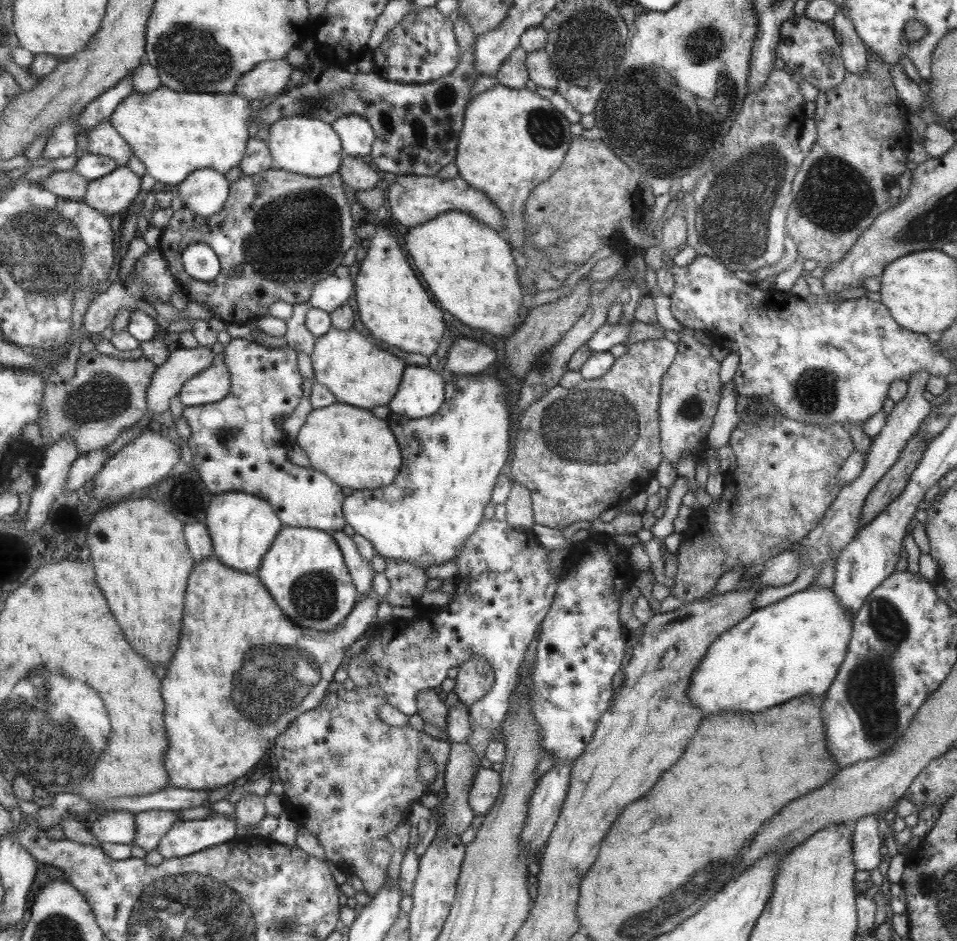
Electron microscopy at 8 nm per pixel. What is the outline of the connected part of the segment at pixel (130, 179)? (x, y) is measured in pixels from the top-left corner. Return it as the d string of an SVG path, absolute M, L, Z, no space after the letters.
M118 166L107 176L89 181L83 201L107 217L115 216L133 204L139 183L140 178L128 166Z

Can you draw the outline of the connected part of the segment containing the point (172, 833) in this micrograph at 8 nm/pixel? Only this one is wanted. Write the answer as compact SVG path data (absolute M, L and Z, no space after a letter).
M212 813L207 818L175 821L159 839L156 849L163 859L189 856L227 843L236 834L233 816Z

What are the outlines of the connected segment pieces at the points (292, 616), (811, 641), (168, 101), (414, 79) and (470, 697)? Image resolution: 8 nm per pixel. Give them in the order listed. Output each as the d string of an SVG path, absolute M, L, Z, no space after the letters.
M282 526L256 574L272 599L293 624L305 630L335 629L351 614L355 585L345 570L344 556L331 534L320 529Z
M809 585L765 607L753 610L747 618L715 639L692 674L688 699L699 710L747 710L759 712L775 704L783 704L795 696L821 696L840 670L852 638L853 614L842 607L832 589Z
M161 86L157 90L153 90L150 93L131 93L129 96L123 99L123 102L119 104L117 110L112 114L110 121L113 123L113 126L117 129L117 132L121 133L121 137L131 146L133 157L139 159L139 162L144 164L146 173L157 182L157 184L171 184L178 185L183 182L189 174L197 169L213 169L218 173L224 173L226 170L229 170L232 166L239 166L241 160L246 154L248 148L247 133L249 118L253 114L253 110L249 108L249 100L245 100L244 96L239 96L238 94L229 93L229 94L205 94L204 92L175 92L172 89L165 88Z
M434 7L409 13L387 32L382 45L370 51L373 69L385 81L419 85L437 81L451 73L458 63L459 46L453 32L453 15L443 16Z
M472 656L458 667L452 690L457 695L458 702L469 707L490 691L495 682L495 673L483 656Z

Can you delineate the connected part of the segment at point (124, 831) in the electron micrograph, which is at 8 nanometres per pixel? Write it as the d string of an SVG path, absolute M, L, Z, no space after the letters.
M115 811L105 813L92 824L90 831L100 842L111 844L133 844L134 813L129 811Z

